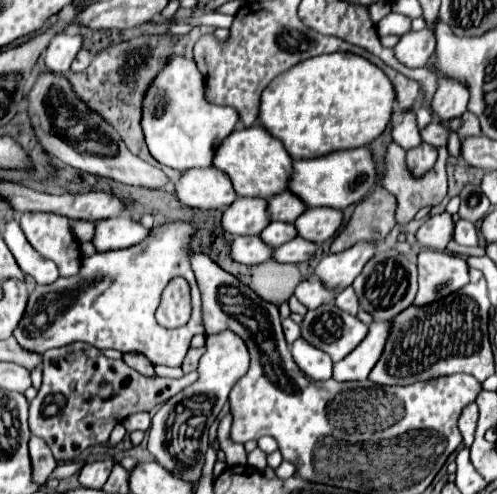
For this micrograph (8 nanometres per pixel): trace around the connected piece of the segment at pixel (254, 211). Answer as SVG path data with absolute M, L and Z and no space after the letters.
M238 198L224 210L222 226L228 234L260 234L270 224L268 200L264 198Z

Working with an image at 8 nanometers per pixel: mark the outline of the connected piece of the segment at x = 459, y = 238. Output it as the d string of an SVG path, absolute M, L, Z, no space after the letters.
M462 220L456 222L456 234L454 234L454 238L462 246L478 246L478 240L480 240L476 226L470 224L470 222L462 222Z

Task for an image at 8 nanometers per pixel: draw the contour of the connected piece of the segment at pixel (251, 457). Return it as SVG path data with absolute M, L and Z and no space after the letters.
M256 448L252 454L248 454L248 464L254 466L256 470L264 470L266 468L266 454L260 448Z

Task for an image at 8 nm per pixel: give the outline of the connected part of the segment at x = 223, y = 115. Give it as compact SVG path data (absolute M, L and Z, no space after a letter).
M182 56L172 58L170 66L158 74L142 108L142 130L150 154L160 164L180 172L190 168L210 168L214 162L214 150L218 150L222 140L234 132L240 120L234 108L212 106L204 100L204 82L200 80L196 62Z

